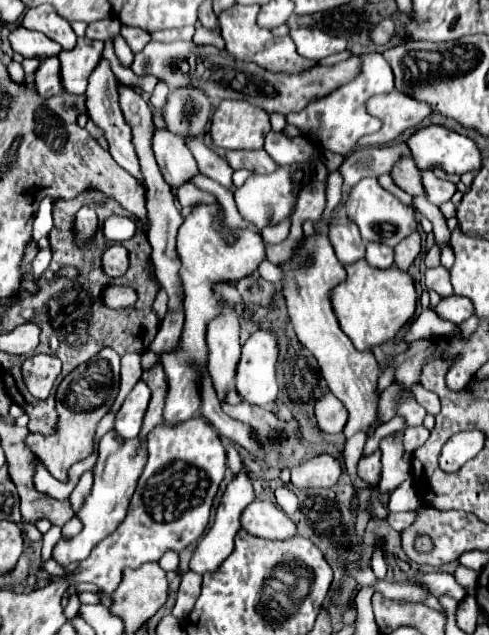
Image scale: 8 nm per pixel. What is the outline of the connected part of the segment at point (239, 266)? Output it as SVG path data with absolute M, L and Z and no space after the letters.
M197 205L193 213L185 217L177 235L177 253L181 259L179 277L185 289L185 329L177 351L161 357L161 365L167 379L167 395L165 395L165 407L163 407L163 421L167 425L177 425L199 415L197 379L201 375L201 369L207 365L205 329L209 319L221 311L219 297L213 293L213 283L241 279L257 271L257 265L265 259L265 243L261 235L253 231L237 229L237 243L227 245L223 237L213 229L213 217L217 213L223 215L223 209Z

